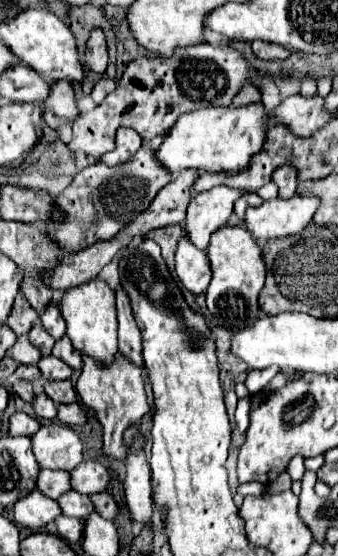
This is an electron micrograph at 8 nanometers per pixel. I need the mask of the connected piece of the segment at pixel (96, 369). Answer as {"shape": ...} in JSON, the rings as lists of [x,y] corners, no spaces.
{"shape":[[[120,354],[110,366],[102,366],[96,360],[90,360],[88,356],[84,358],[82,374],[76,382],[76,392],[88,412],[102,424],[102,452],[106,456],[112,456],[116,460],[124,460],[128,456],[128,444],[124,442],[124,432],[130,426],[138,426],[142,416],[150,410],[148,398],[146,398],[146,376],[144,370],[130,360],[122,358]]]}

